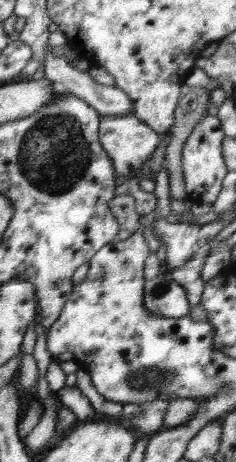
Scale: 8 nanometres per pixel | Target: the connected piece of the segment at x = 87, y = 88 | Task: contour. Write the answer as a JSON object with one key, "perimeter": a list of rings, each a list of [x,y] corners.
{"perimeter":[[[52,47],[46,48],[44,61],[45,78],[61,83],[66,93],[80,97],[89,102],[101,116],[118,116],[134,113],[134,104],[128,94],[116,86],[106,86],[97,83],[89,74],[68,64],[66,57],[52,53]]]}

